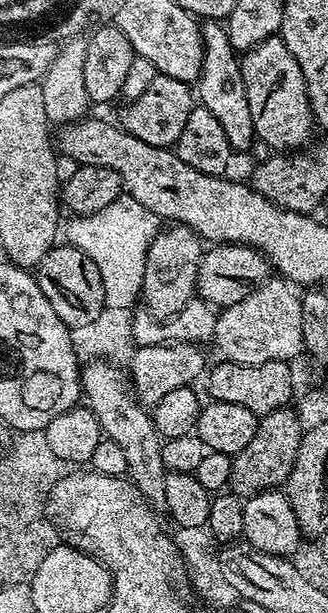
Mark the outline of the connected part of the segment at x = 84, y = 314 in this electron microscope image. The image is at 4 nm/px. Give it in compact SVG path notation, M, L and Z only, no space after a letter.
M55 245L36 266L36 278L40 285L40 293L48 297L48 305L56 309L56 317L64 321L68 328L88 325L100 315L104 301L104 281L100 281L100 269L96 269L92 257L79 247Z

